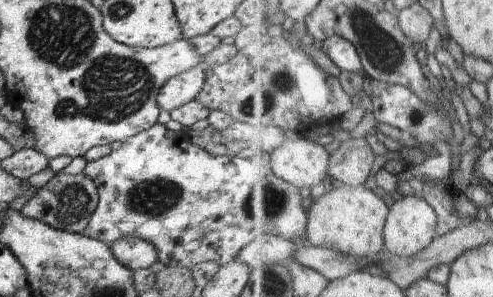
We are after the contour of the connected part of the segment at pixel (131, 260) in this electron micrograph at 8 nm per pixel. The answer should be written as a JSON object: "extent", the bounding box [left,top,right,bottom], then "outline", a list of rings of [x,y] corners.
{"extent":[109,237,159,272],"outline":[[[121,237],[109,245],[116,261],[132,272],[139,269],[151,268],[159,260],[156,248],[139,237]]]}

